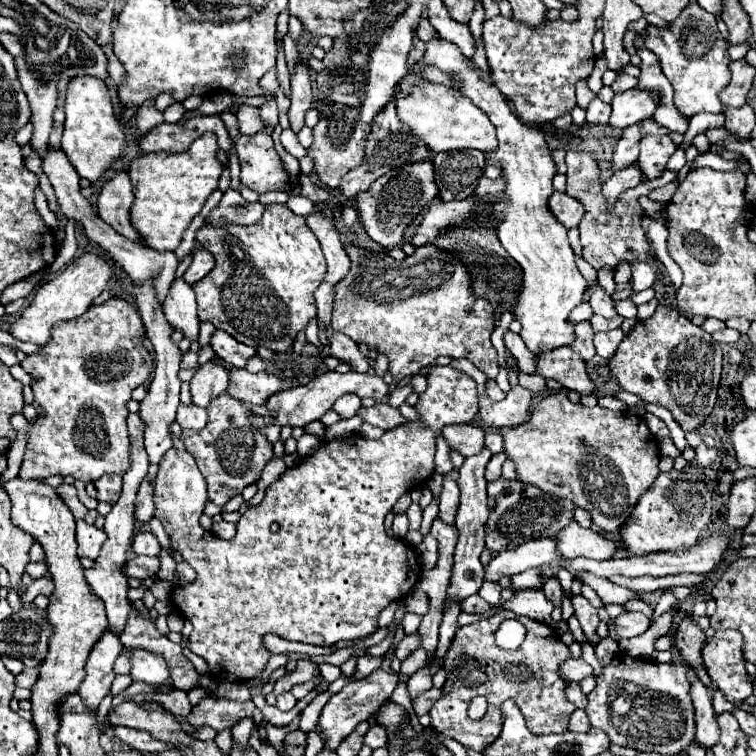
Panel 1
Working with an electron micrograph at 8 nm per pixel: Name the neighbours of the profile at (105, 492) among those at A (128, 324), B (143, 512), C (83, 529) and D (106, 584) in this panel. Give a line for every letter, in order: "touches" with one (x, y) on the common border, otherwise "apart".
A: touches (107, 474)
B: apart
C: apart
D: touches (120, 491)

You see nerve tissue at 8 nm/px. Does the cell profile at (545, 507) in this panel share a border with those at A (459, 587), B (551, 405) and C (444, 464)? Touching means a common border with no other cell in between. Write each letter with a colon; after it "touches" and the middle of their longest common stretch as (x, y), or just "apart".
A: touches (487, 515)
B: touches (546, 491)
C: apart

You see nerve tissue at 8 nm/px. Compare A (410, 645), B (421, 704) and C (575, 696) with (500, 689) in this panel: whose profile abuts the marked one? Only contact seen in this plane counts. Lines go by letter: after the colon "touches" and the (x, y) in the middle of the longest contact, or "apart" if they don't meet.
A: apart
B: touches (435, 700)
C: touches (567, 698)

